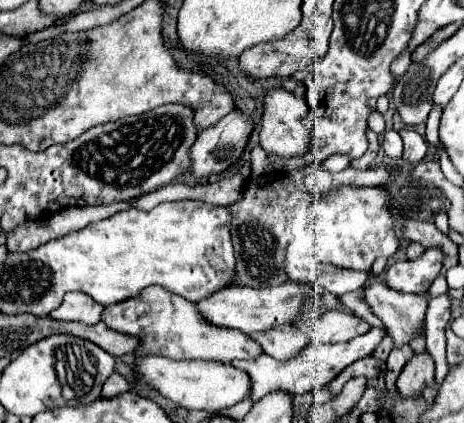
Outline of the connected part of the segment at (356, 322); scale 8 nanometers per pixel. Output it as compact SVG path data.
M327 310L311 326L309 334L315 342L345 342L359 334L365 334L371 326L347 312Z

